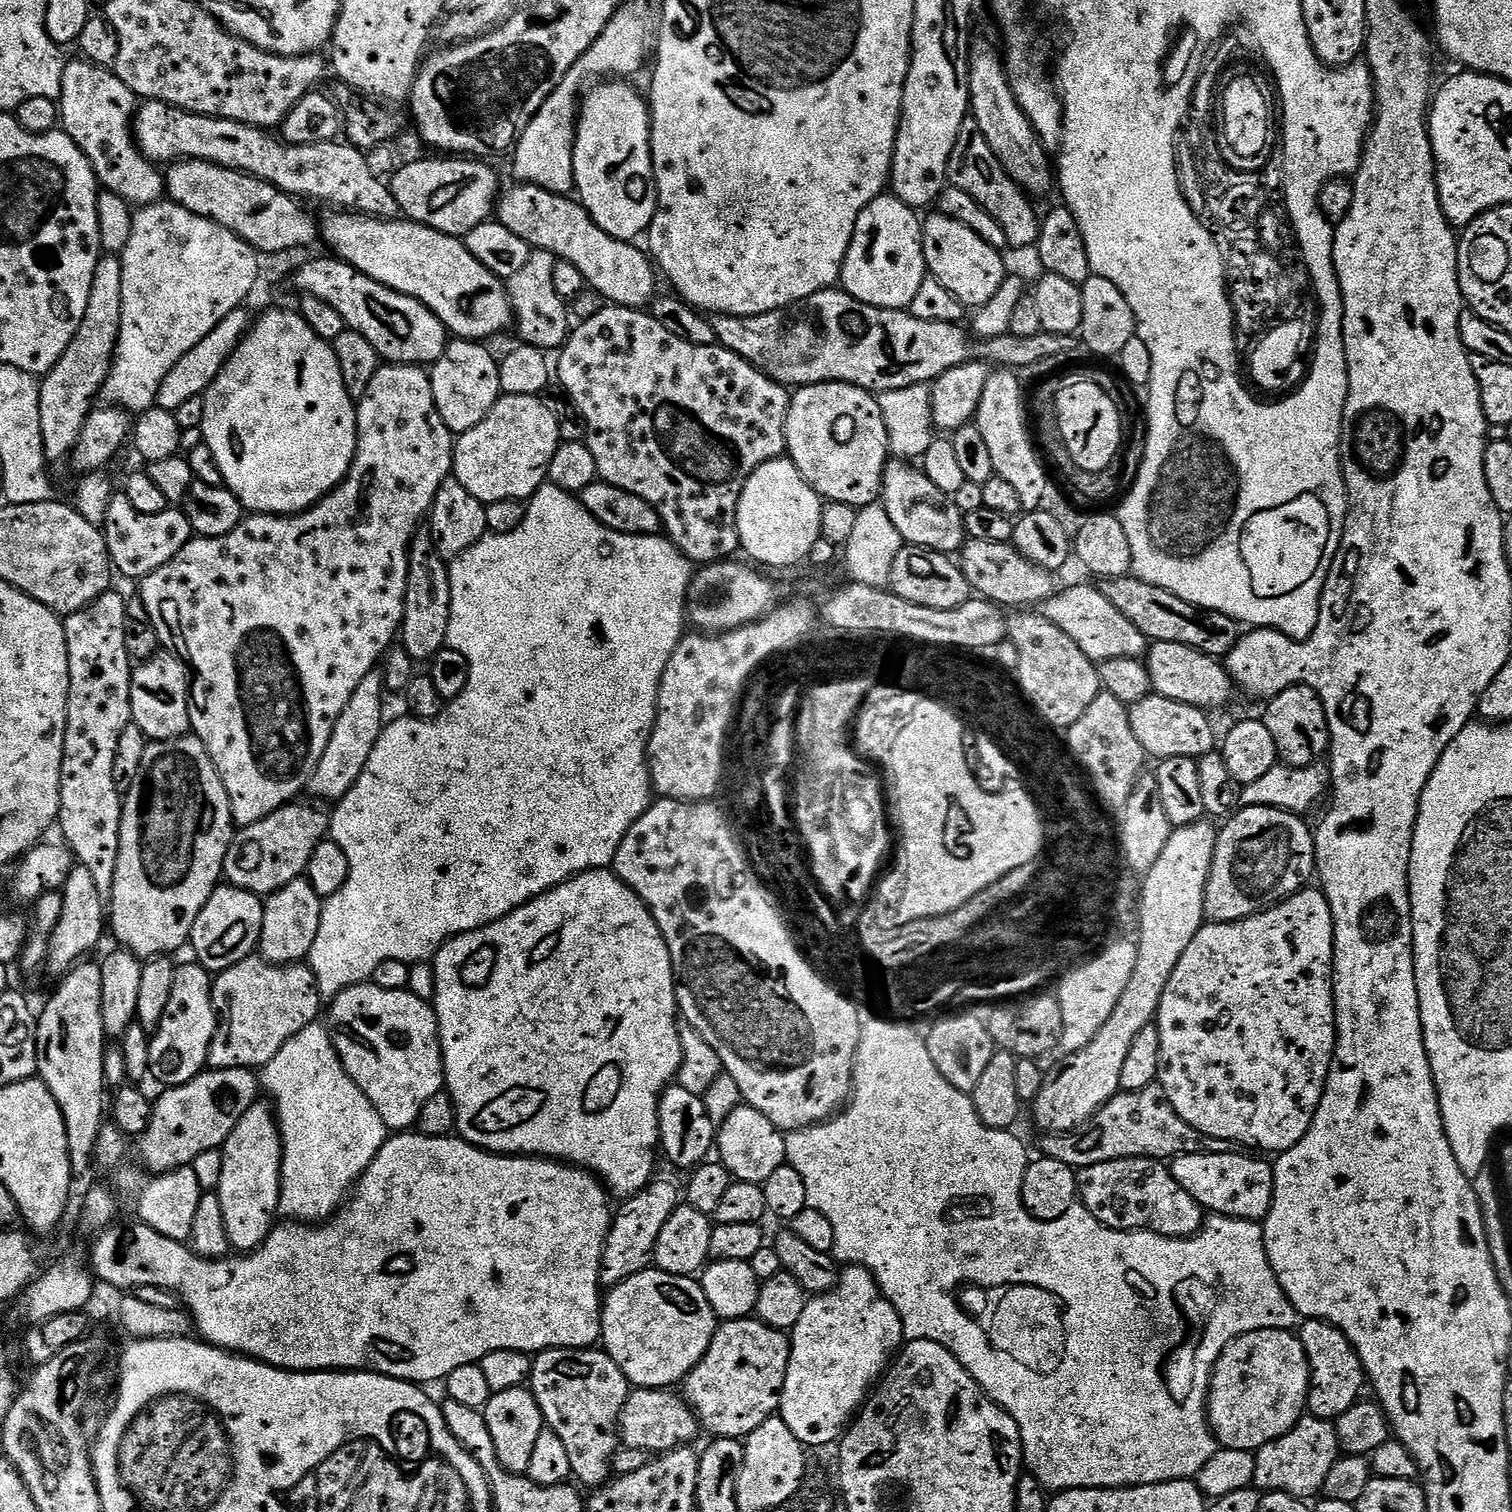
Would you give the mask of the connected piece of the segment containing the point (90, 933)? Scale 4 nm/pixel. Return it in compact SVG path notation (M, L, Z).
M73 866L70 870L70 874L66 878L62 889L62 918L58 918L58 926L54 926L54 934L50 938L48 943L48 959L46 961L46 972L49 972L50 975L56 976L55 978L63 978L71 968L75 968L77 964L81 963L85 958L91 957L88 956L96 947L100 944L100 939L103 938L105 932L106 936L106 900L105 897L98 894L98 886L94 886L94 877L86 871L85 868L79 866Z

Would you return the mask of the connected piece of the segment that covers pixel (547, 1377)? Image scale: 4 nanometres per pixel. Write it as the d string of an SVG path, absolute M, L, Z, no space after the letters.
M596 1346L548 1348L533 1359L530 1391L542 1410L547 1431L558 1434L558 1438L562 1438L562 1443L566 1445L566 1455L570 1457L573 1477L577 1481L580 1479L588 1490L595 1490L607 1484L613 1475L612 1455L615 1454L616 1448L618 1449L622 1406L626 1406L630 1391L628 1379L624 1377L620 1367L608 1357L607 1352Z

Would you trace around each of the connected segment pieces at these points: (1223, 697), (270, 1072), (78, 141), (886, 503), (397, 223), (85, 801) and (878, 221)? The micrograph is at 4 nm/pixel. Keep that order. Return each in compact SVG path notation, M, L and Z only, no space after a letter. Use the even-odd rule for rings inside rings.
M1178 642L1153 643L1146 653L1146 665L1151 691L1174 702L1213 710L1212 708L1222 707L1231 698L1232 692L1234 693L1233 682L1219 659L1202 654L1190 646L1182 646Z
M323 1023L306 1026L270 1062L264 1065L258 1079L265 1093L269 1092L274 1105L276 1123L280 1125L282 1154L280 1162L281 1217L292 1222L323 1222L331 1220L355 1189L357 1180L374 1162L378 1150L388 1139L389 1129L384 1127L378 1110L362 1094L360 1087L346 1074L342 1062L332 1045L332 1035Z
M83 58L69 59L64 65L62 86L58 97L58 120L63 132L82 150L92 163L101 189L118 194L129 206L155 204L165 195L161 169L153 161L141 156L134 139L134 117L138 111L138 97L116 77L112 68L99 68Z
M900 458L889 459L884 468L884 477L880 487L879 503L884 508L894 524L894 530L904 539L905 545L913 548L928 548L932 552L943 552L945 554L959 553L966 543L964 535L964 516L956 509L955 503L950 502L949 497L942 495L938 486L926 478L919 467L911 468L911 463L905 462Z
M336 210L333 211L333 216L328 216L324 221L319 221L318 224L318 236L321 241L325 240L326 243L332 247L331 255L335 259L343 260L345 264L348 264L352 268L359 270L363 276L369 276L374 282L378 282L382 286L386 286L390 290L394 290L398 294L406 294L410 298L414 298L418 302L422 302L425 306L439 318L445 328L453 337L461 340L474 340L477 342L488 342L491 336L496 336L504 327L513 323L514 317L512 314L512 304L508 300L508 290L505 281L501 280L499 276L495 276L490 270L486 270L486 266L482 266L474 254L470 254L470 250L466 250L463 239L458 236L447 236L442 234L438 230L428 228L424 224L415 224L412 220L407 218L397 218L395 220L385 220L383 218L377 218L374 216L362 216L351 210Z
M116 590L103 592L90 606L78 610L74 615L64 620L64 633L66 634L66 646L68 647L68 661L70 662L70 690L68 691L68 721L66 722L66 742L62 754L62 778L60 779L60 814L58 817L58 829L64 837L63 843L72 846L76 840L76 831L79 828L112 828L119 829L122 818L122 794L116 788L114 782L114 754L118 754L118 738L122 738L122 730L132 723L132 673L134 661L126 650L126 618L128 617L128 605L125 597L120 597Z
M881 194L858 214L858 222L854 226L854 238L850 238L850 250L846 250L844 265L840 271L839 283L843 291L850 293L858 302L875 308L899 308L908 310L922 282L929 275L924 261L922 246L922 220L917 209L897 199L891 194Z

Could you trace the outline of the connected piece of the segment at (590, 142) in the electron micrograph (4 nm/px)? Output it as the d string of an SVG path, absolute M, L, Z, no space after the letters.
M600 82L587 89L586 95L578 104L578 115L575 122L576 141L572 146L572 150L574 154L574 178L576 179L575 195L578 197L579 203L583 204L592 221L606 234L610 234L619 240L632 242L637 239L635 236L643 237L650 225L652 225L652 219L656 213L656 179L652 169L652 118L650 115L650 104L645 97L643 100L628 84L631 83Z

